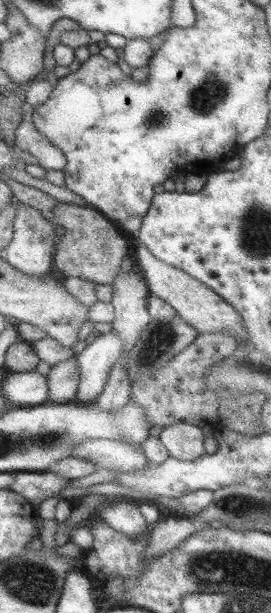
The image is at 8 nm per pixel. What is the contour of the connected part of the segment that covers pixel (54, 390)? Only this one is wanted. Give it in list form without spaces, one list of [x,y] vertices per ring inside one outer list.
[[[77,355],[70,357],[67,361],[62,361],[52,366],[49,381],[51,389],[50,401],[55,403],[73,402],[79,394],[80,361]]]

